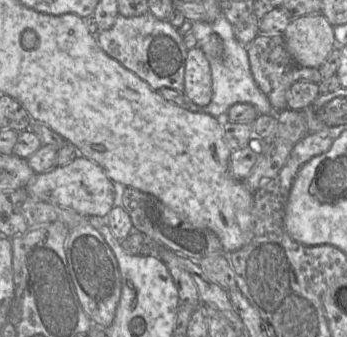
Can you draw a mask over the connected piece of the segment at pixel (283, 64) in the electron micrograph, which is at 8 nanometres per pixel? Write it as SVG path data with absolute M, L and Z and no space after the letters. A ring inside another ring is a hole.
M281 32L259 33L251 43L244 47L246 47L248 53L250 69L254 80L260 90L268 97L275 113L288 108L286 92L292 84L298 81L311 81L319 84L323 80L319 68L300 66L292 58Z

